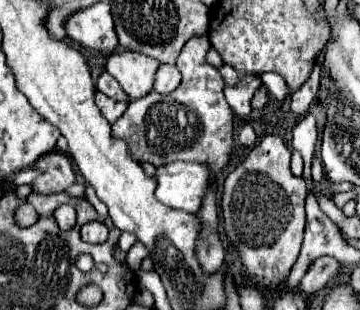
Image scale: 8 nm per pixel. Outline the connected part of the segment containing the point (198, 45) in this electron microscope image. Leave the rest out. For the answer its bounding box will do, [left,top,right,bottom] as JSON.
[112,35,234,173]

